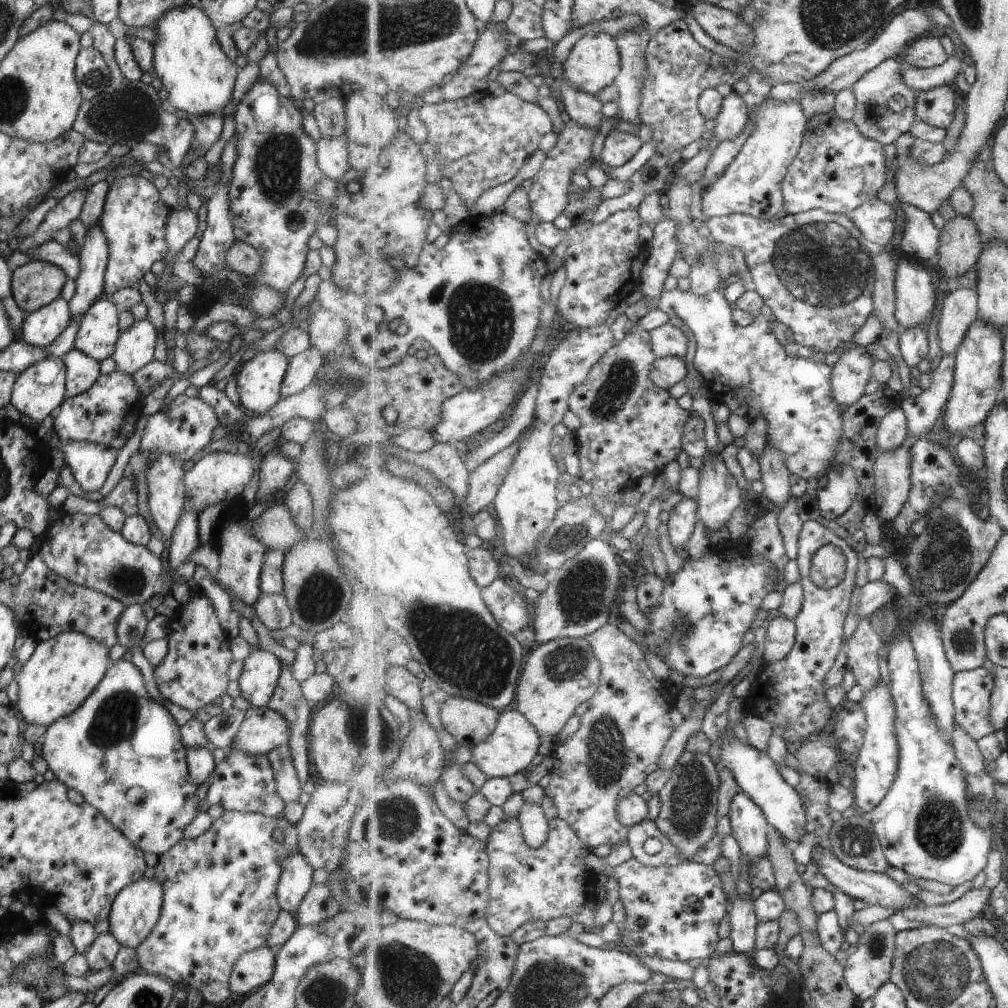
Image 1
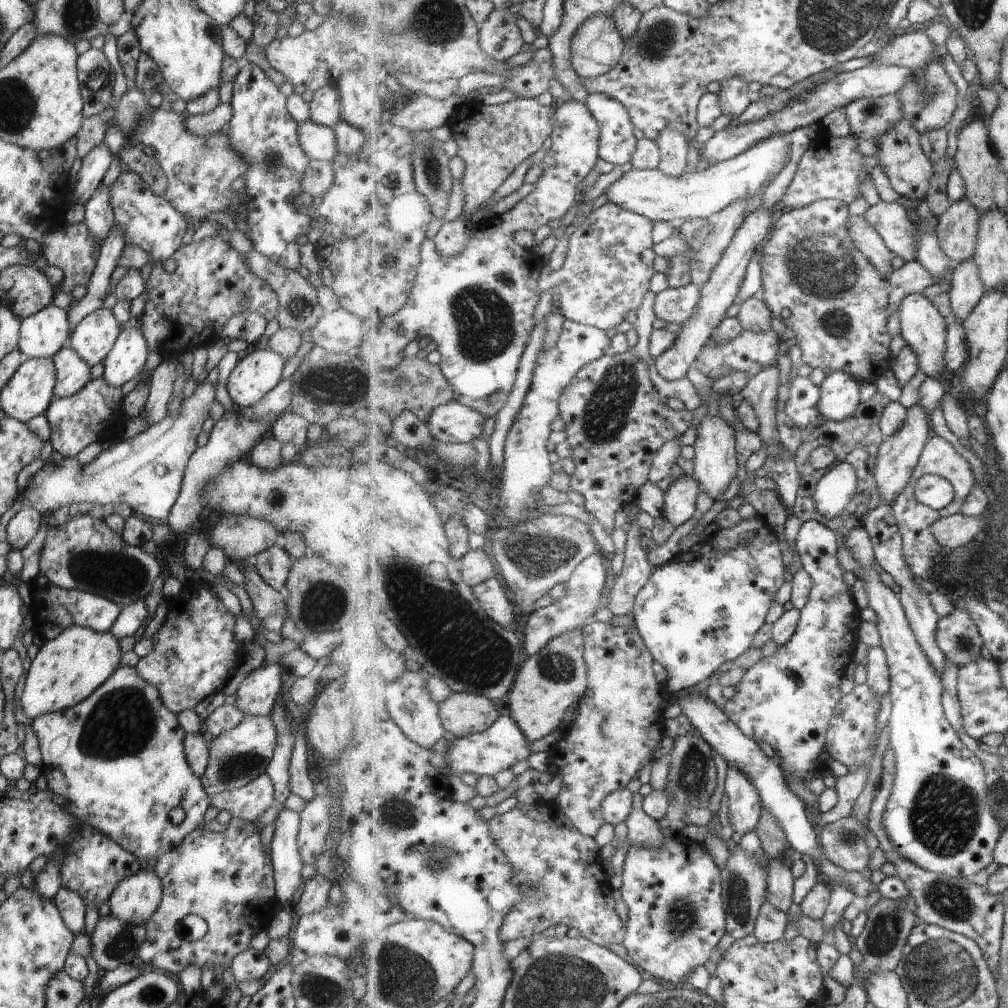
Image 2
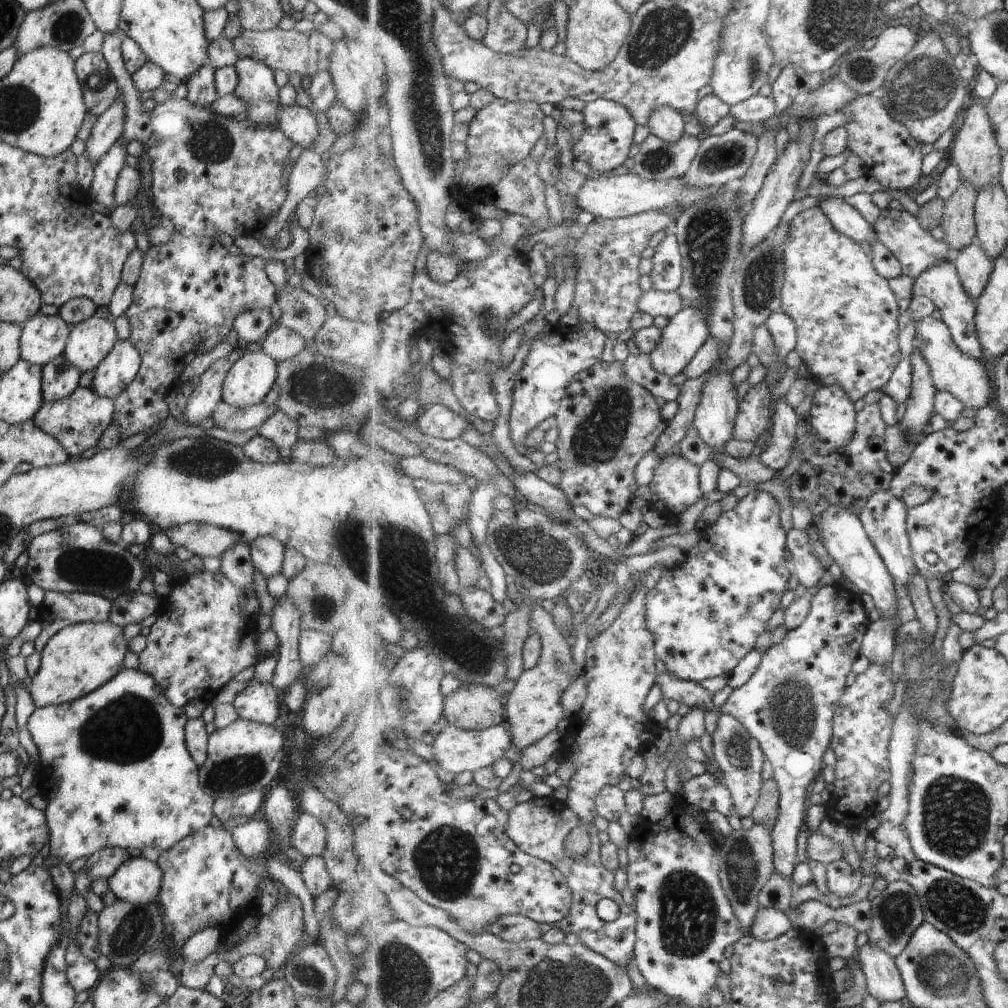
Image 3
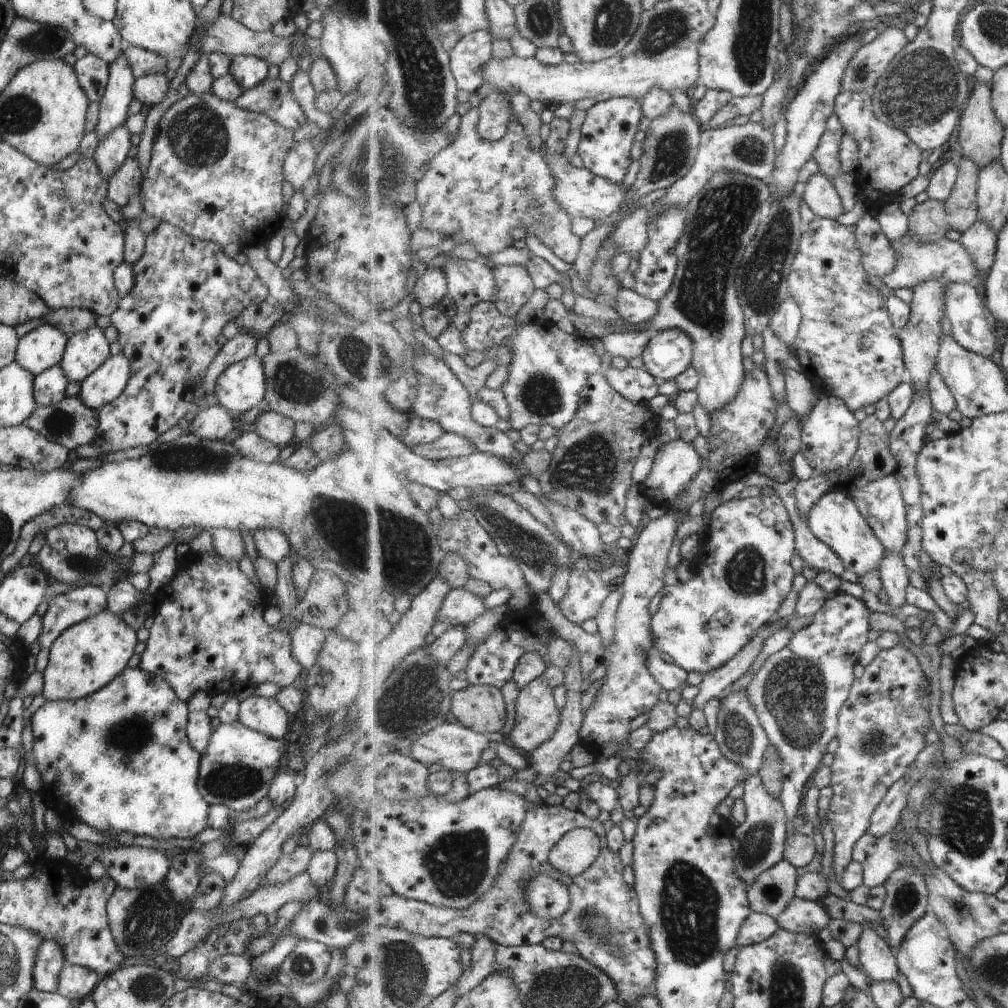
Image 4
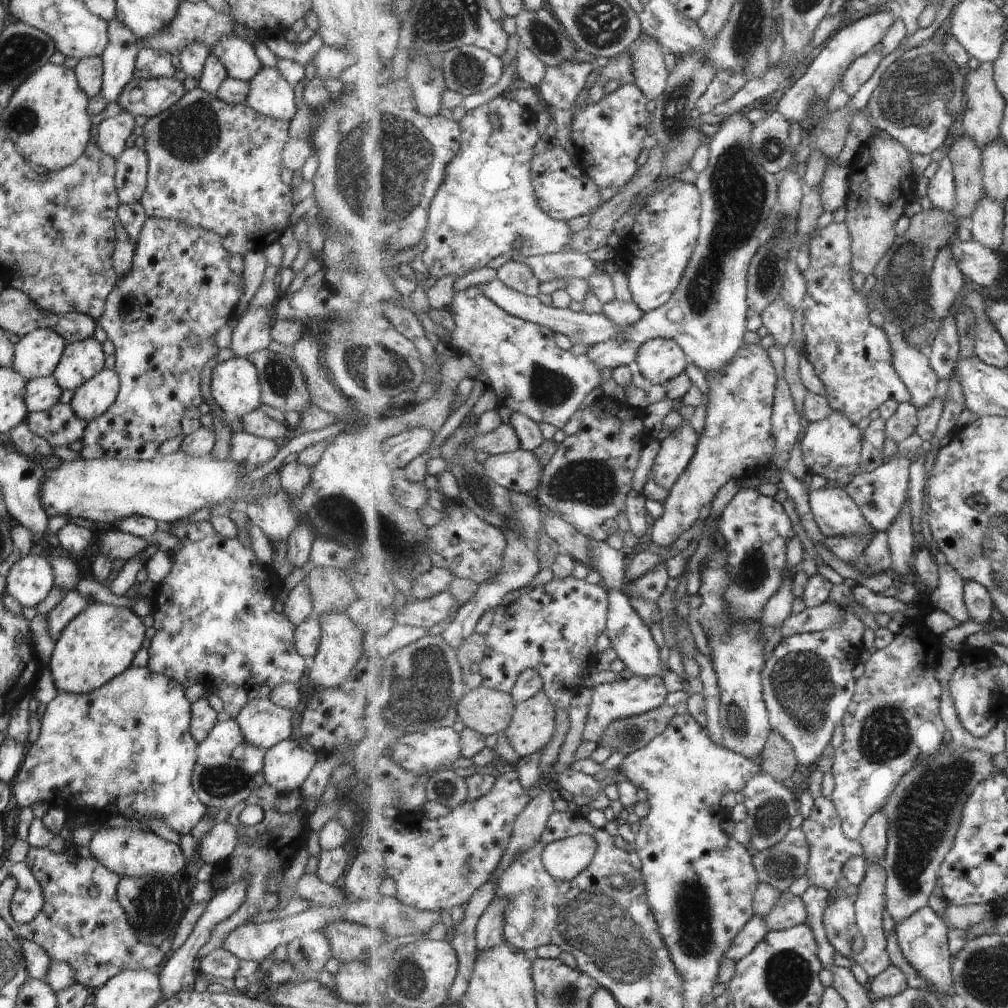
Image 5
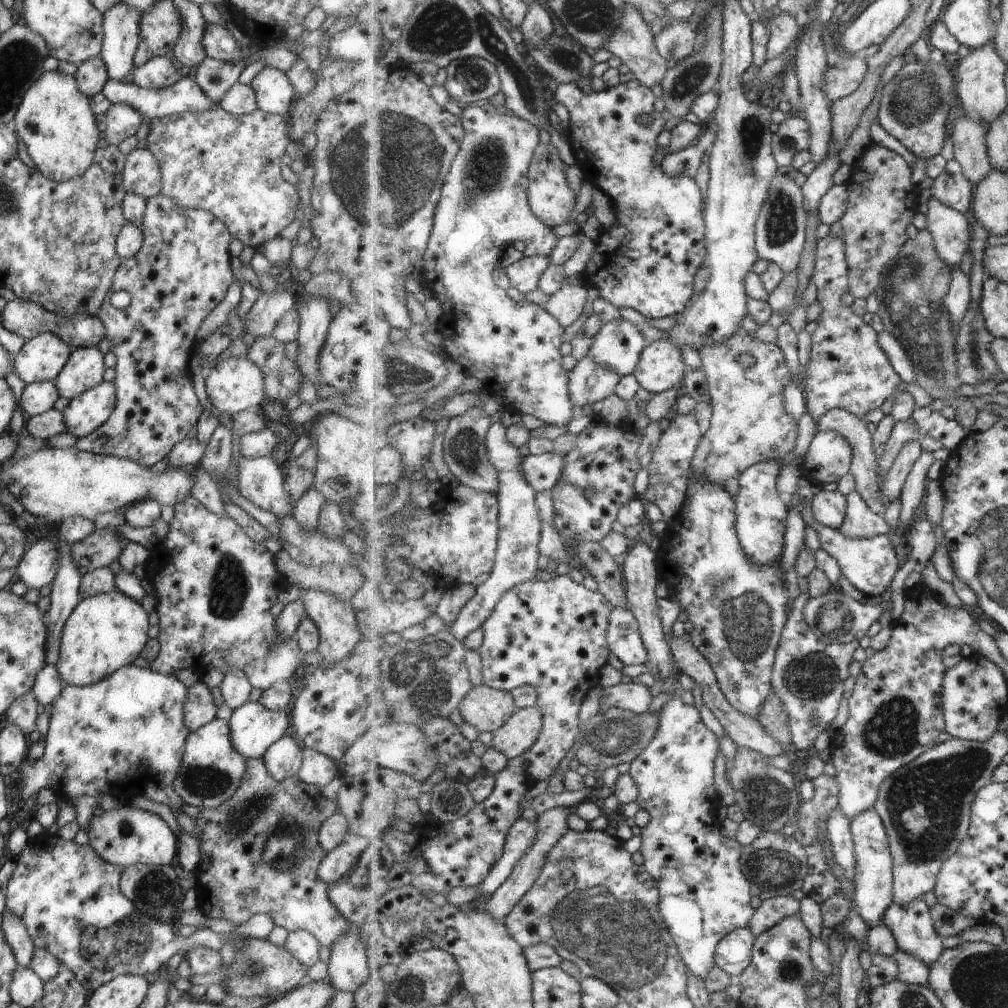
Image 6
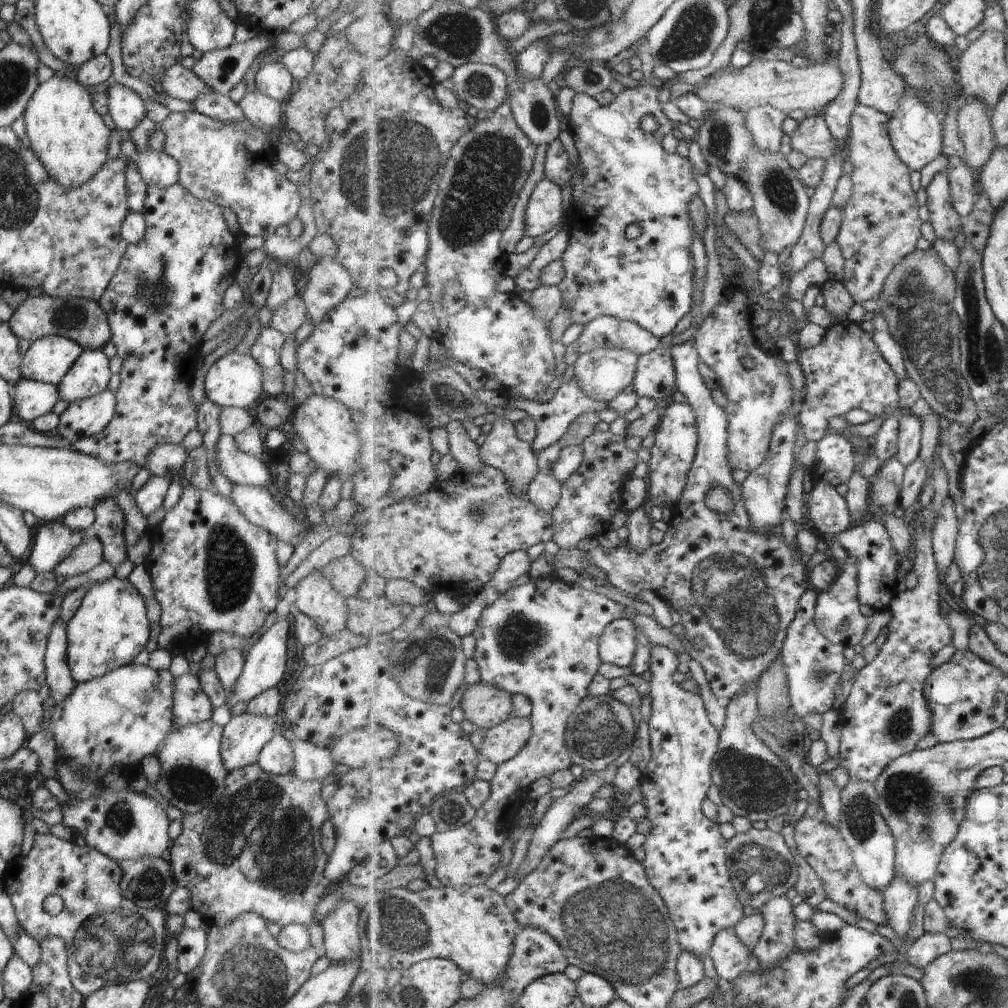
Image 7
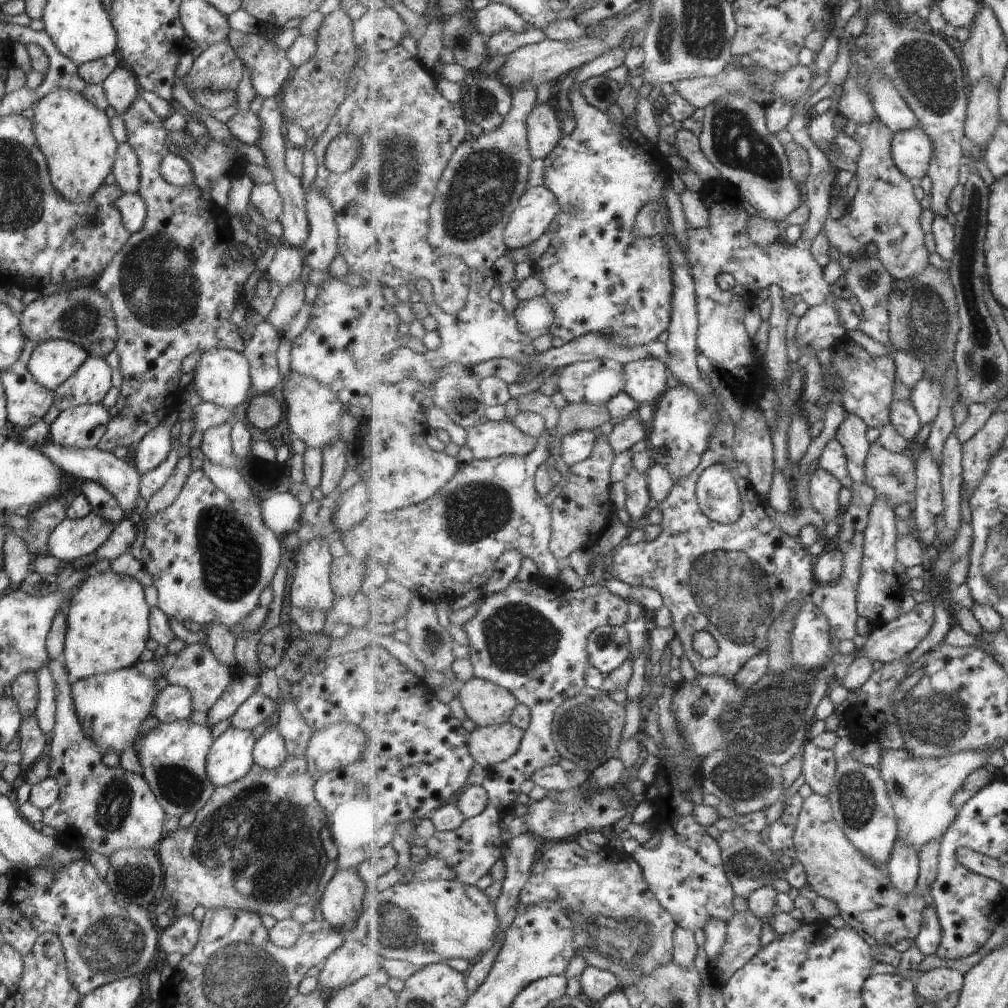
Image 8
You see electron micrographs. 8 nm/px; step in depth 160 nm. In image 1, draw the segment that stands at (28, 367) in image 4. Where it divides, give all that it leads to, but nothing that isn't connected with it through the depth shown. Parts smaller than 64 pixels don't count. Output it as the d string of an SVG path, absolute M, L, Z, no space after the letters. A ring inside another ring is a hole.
M59 296L26 315L19 339L31 346L47 346L61 334L70 317L67 301Z

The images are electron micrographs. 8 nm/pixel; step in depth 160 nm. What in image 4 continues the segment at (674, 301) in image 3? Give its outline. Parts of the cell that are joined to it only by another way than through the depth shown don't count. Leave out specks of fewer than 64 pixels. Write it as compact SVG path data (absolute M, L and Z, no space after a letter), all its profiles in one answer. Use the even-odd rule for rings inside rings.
M621 289L615 311L627 323L646 322L658 314L660 301L654 301L633 289Z

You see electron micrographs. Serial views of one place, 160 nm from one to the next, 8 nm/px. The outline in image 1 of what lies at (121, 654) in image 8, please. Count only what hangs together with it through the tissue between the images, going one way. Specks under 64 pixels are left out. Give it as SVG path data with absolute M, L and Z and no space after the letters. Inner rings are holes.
M61 631L44 641L38 641L37 645L15 679L18 686L17 710L22 720L28 724L50 725L56 718L69 714L75 710L84 698L95 688L95 685L103 678L111 660L107 657L108 648L100 642L75 631Z

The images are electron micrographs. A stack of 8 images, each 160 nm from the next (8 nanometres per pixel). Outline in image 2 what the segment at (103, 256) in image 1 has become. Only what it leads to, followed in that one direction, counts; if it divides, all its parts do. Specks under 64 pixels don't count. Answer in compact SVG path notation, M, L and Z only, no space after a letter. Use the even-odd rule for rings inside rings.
M101 185L91 193L84 204L84 224L100 244L114 223L114 214L110 204L111 186Z

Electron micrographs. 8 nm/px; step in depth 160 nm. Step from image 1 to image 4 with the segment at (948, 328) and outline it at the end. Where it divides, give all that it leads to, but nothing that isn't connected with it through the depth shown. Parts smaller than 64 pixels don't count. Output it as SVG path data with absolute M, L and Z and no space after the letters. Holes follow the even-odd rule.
M978 218L969 230L962 233L959 241L974 256L984 279L996 261L998 234L988 222Z

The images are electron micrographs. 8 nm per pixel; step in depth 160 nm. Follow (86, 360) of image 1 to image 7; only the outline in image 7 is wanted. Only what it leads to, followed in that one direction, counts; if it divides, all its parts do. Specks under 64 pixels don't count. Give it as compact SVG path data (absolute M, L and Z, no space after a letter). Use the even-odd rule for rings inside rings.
M19 377L13 384L13 415L30 425L34 418L51 411L60 398L57 387L49 383Z

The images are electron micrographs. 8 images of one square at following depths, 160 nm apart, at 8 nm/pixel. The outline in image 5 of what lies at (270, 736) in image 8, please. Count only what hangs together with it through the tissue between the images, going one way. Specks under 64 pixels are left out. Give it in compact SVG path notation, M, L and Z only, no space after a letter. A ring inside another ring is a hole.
M284 738L265 750L264 782L283 794L295 788L299 790L316 759L315 752L302 750L293 740Z

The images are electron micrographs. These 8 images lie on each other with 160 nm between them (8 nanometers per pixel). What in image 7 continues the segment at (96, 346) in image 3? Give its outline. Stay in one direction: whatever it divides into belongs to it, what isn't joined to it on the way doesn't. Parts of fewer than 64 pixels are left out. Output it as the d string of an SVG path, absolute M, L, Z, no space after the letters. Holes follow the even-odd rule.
M83 349L56 386L58 397L69 404L104 391L110 376L107 362L100 349Z

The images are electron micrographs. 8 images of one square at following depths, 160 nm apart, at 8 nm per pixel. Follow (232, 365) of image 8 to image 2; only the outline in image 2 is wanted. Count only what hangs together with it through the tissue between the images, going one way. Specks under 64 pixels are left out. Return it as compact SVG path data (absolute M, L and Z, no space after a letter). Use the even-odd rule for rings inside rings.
M251 347L240 354L226 380L230 399L238 407L251 406L281 380L285 361L269 348Z

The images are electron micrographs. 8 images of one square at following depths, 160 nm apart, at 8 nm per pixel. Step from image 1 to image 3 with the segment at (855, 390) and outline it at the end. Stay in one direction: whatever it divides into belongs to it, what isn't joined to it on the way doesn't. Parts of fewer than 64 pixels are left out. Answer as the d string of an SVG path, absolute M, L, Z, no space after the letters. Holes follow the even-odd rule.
M819 387L808 415L820 441L816 453L826 457L849 445L858 426L857 416L855 404L842 387Z

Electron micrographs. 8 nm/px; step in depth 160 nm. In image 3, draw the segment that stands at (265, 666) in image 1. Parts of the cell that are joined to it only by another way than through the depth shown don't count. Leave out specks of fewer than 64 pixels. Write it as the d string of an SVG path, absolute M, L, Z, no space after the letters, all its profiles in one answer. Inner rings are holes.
M250 682L231 703L239 719L274 725L280 713L276 688L271 683Z

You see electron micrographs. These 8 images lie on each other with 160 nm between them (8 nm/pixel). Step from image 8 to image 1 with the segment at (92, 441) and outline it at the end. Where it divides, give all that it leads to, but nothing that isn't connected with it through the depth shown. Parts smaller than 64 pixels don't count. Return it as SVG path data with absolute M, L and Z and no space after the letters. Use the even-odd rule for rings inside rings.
M145 318L135 321L127 330L120 332L110 357L114 370L132 375L153 360L157 330Z

